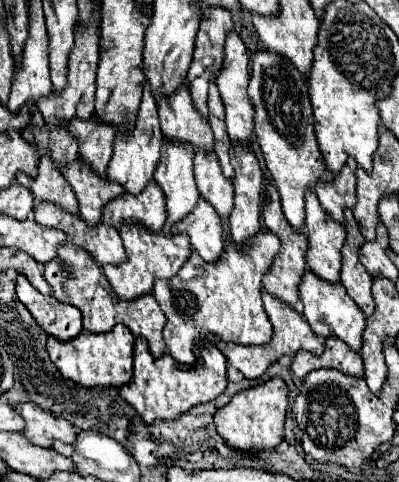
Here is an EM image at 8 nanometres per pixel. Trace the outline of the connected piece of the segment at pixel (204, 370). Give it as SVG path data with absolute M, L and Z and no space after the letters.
M145 338L135 340L135 364L133 364L133 378L129 384L121 386L121 398L131 404L139 416L151 424L153 420L173 420L181 412L189 408L215 400L227 386L227 360L209 340L199 340L197 344L197 362L195 364L179 364L169 354L153 358L147 348Z

